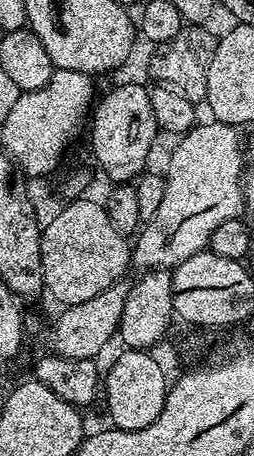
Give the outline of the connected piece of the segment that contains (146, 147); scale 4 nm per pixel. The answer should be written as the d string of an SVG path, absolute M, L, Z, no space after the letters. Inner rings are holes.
M122 83L101 99L102 96L97 100L88 123L94 159L111 179L111 184L130 183L147 170L146 162L150 159L154 138L160 135L156 116L152 114L150 92L138 83Z

